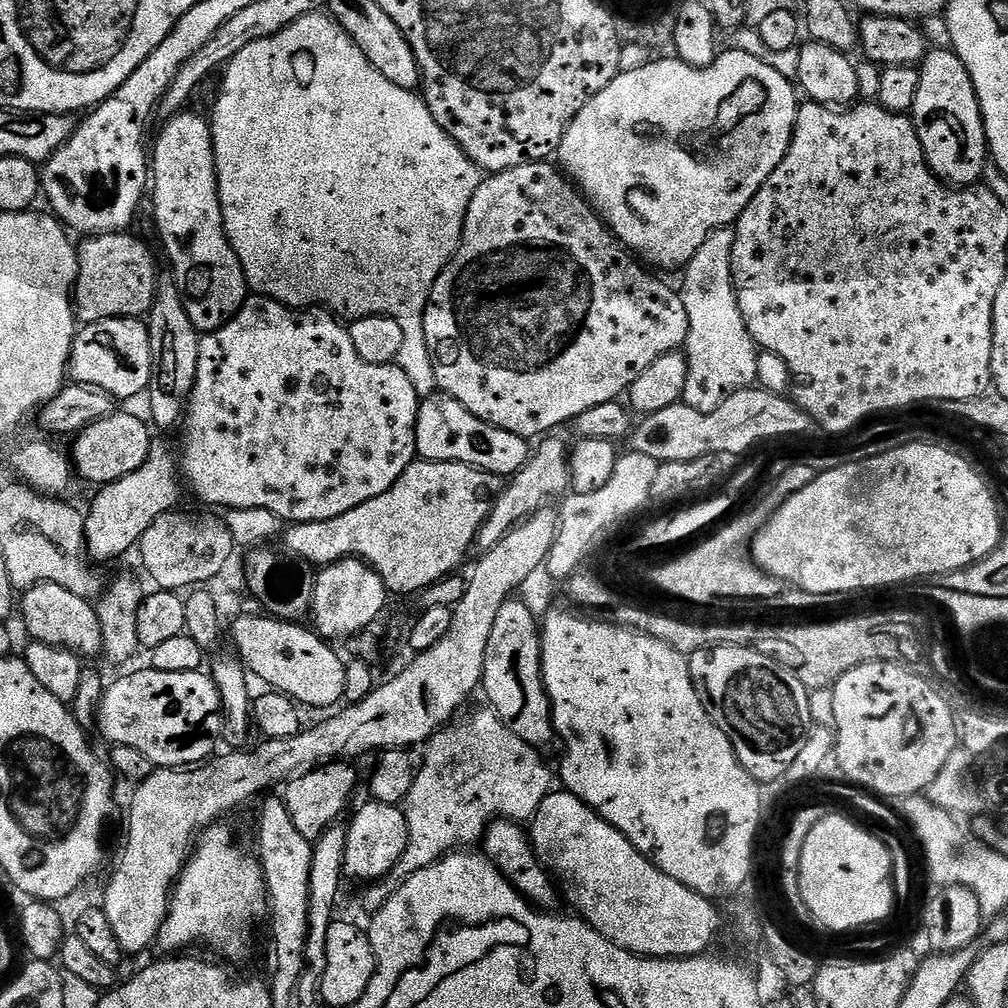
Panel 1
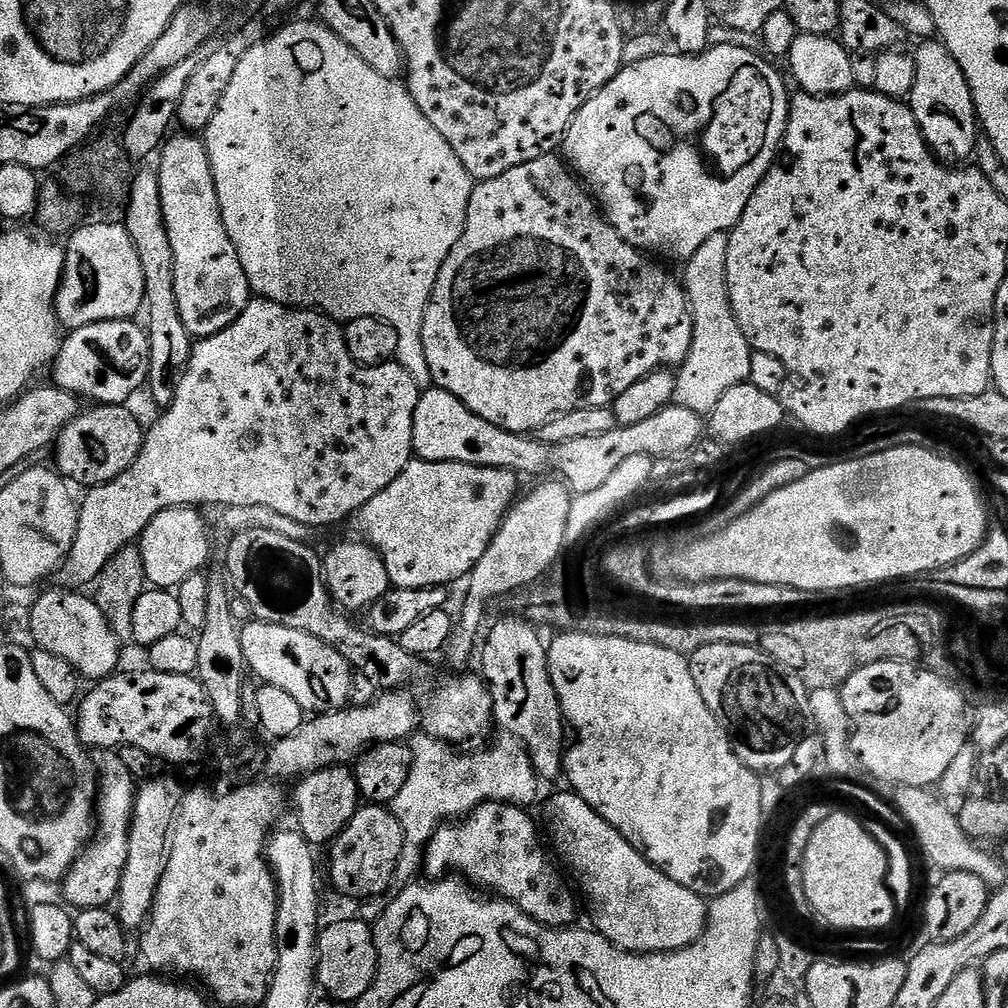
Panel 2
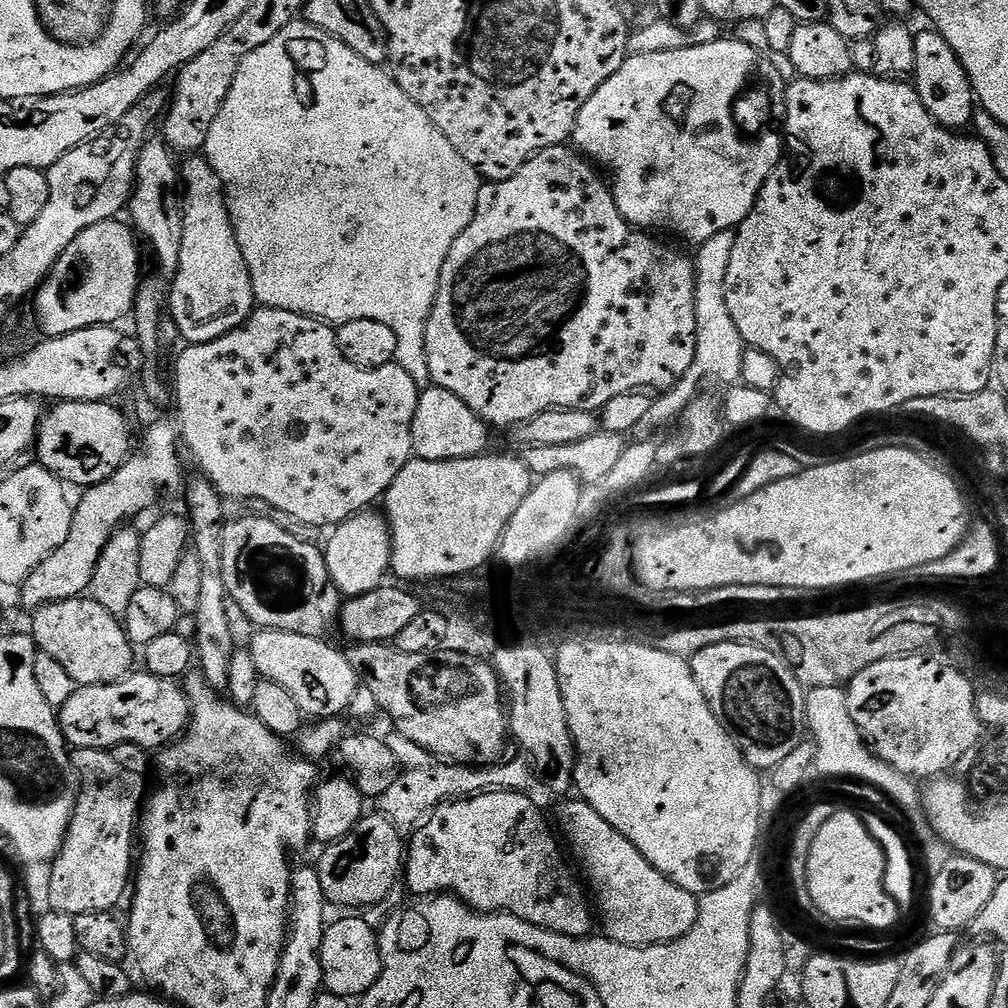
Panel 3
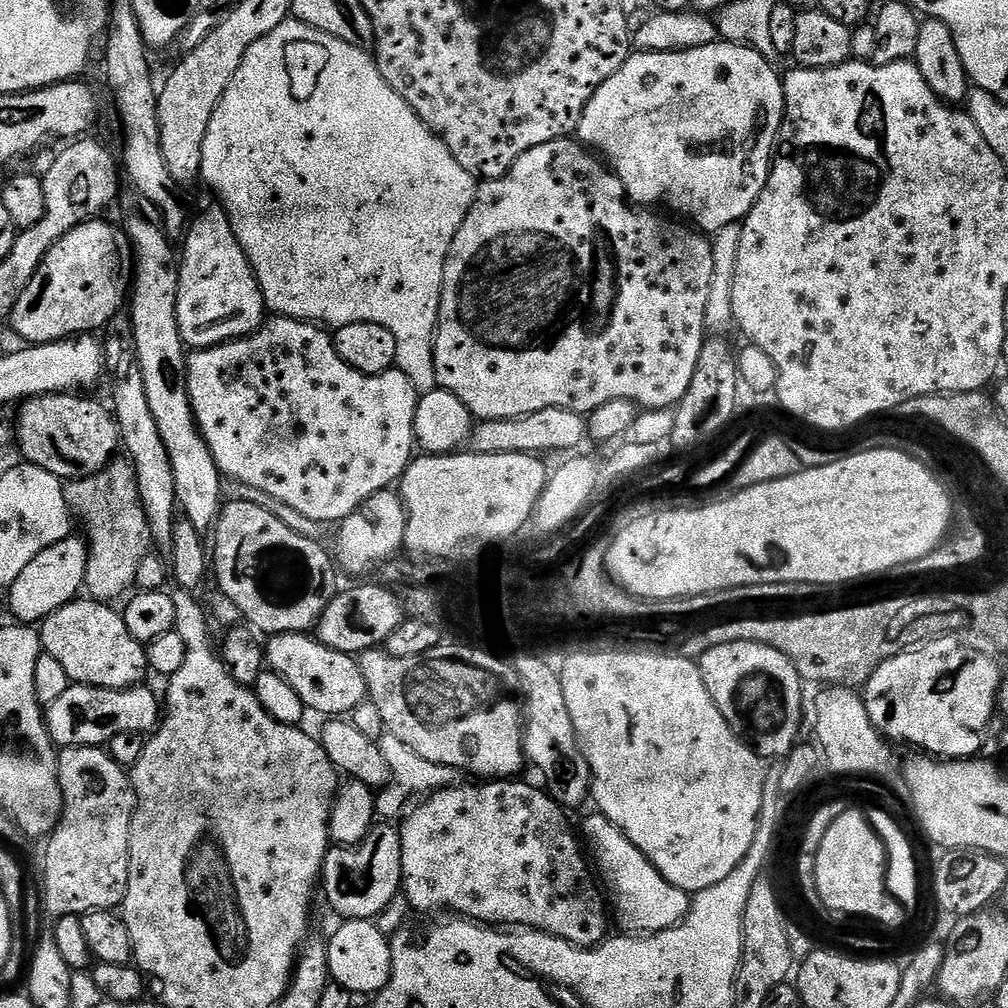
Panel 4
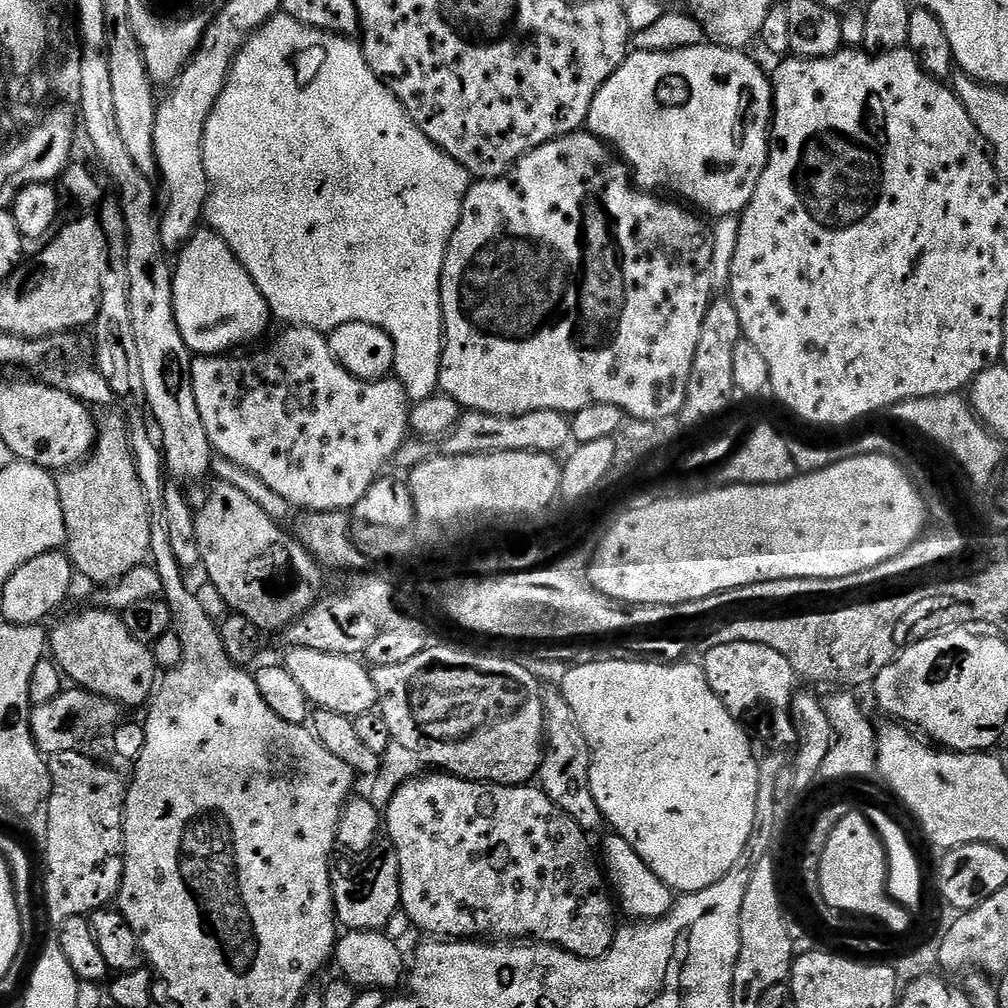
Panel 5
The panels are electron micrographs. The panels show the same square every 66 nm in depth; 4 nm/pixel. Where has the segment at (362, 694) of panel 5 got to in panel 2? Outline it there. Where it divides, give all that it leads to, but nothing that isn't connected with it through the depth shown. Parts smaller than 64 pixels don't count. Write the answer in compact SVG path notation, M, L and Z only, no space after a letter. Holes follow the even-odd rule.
M249 619L249 624L239 629L244 662L249 673L252 672L260 679L260 682L270 686L278 686L278 690L286 690L302 706L305 713L319 714L321 712L337 712L339 708L349 707L348 695L350 694L350 682L354 675L354 669L348 664L348 659L338 650L326 646L318 638L314 638L309 632L302 630L290 630L286 626L271 624L265 620Z

